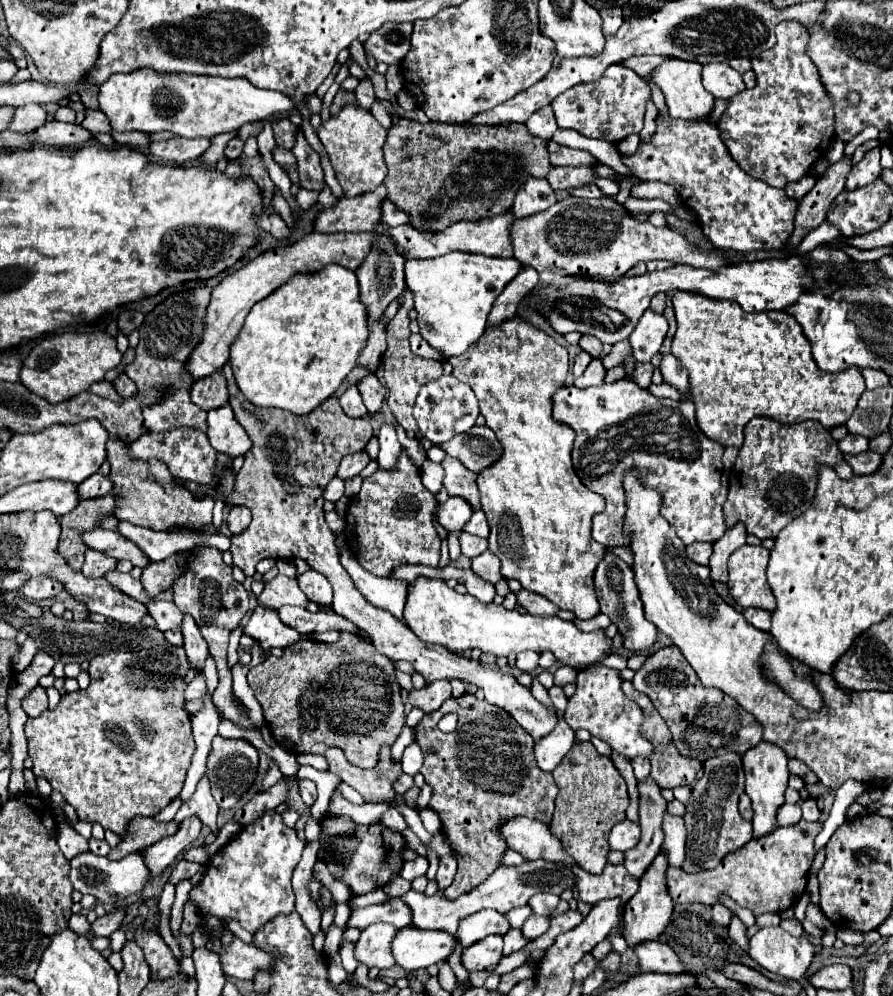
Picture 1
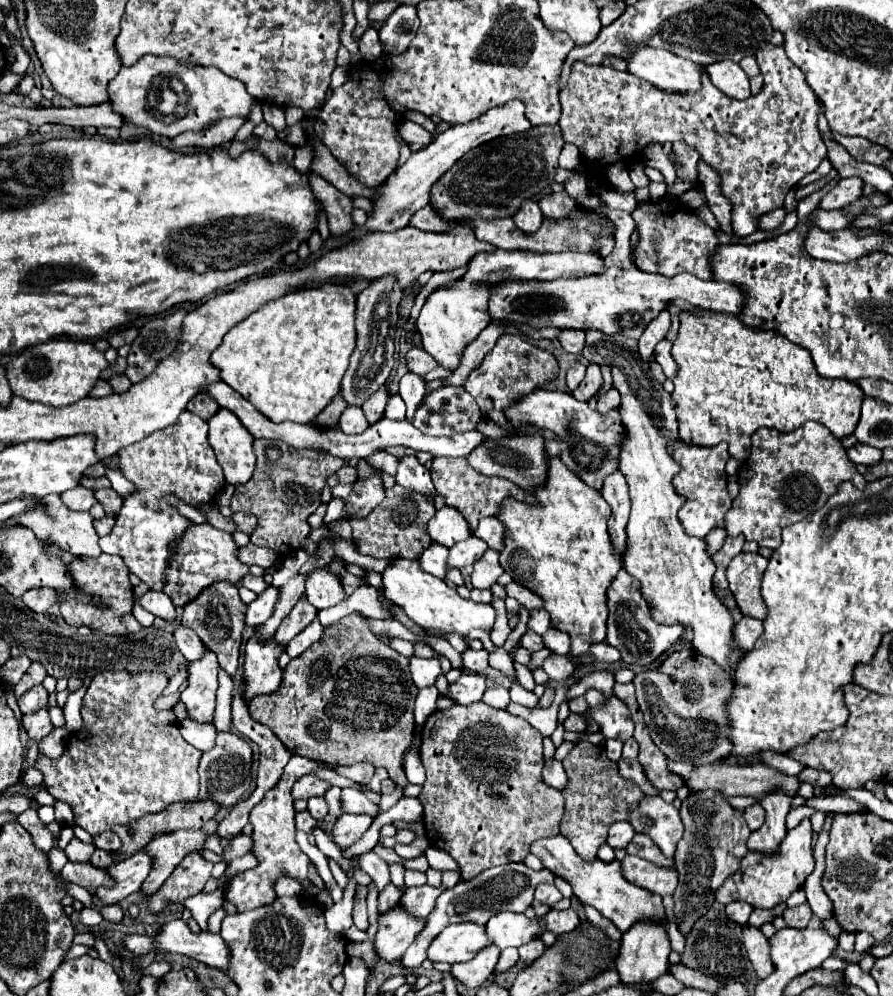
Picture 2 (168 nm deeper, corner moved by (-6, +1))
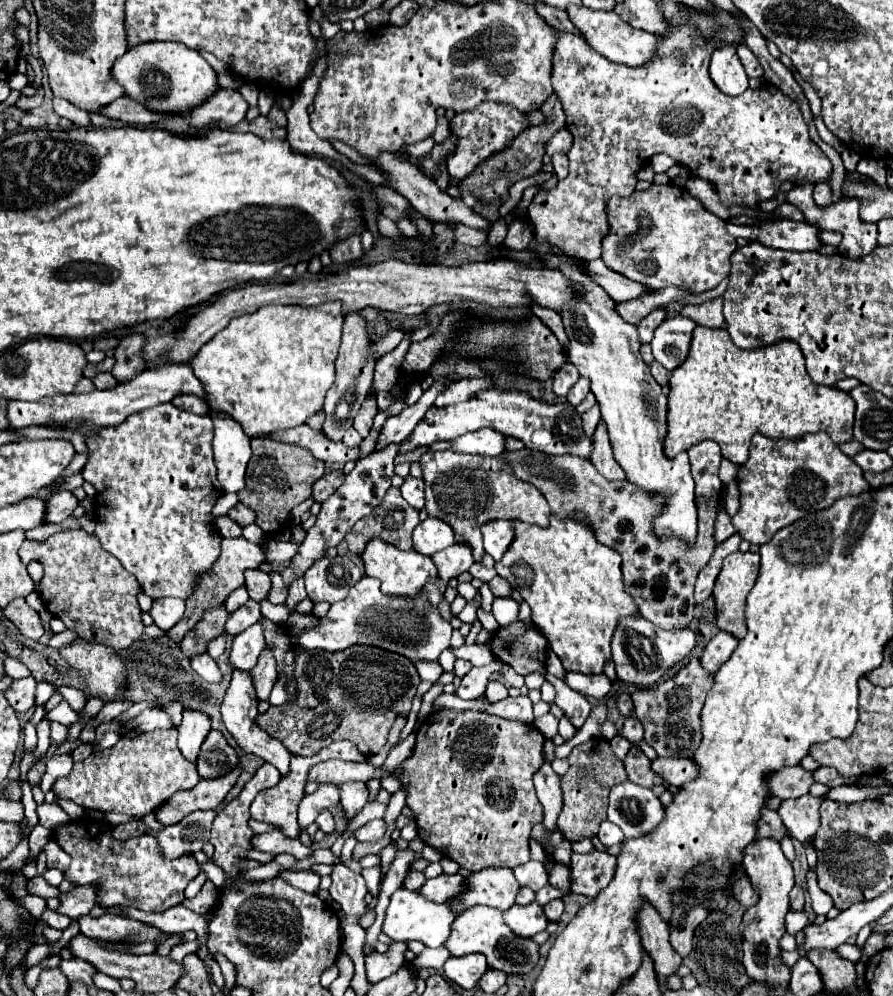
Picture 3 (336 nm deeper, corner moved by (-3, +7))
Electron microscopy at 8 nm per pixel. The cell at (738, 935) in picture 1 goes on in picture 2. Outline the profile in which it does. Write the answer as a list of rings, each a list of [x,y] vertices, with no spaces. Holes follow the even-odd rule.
[[[744,926],[744,946],[746,946],[748,958],[750,958],[752,966],[754,966],[756,978],[758,980],[768,978],[772,974],[772,970],[774,970],[774,964],[770,960],[770,946],[768,946],[766,936],[758,928]]]

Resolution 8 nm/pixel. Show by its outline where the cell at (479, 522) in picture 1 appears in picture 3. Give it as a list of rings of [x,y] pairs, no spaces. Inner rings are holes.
[[[491,520],[483,524],[483,538],[485,538],[485,552],[491,554],[495,560],[507,552],[509,544],[513,542],[513,528],[509,520]]]

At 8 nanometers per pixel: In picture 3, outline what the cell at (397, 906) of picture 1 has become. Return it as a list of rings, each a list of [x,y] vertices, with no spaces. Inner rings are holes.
[[[441,874],[433,880],[427,880],[421,888],[419,894],[423,894],[423,898],[431,900],[431,902],[447,902],[449,898],[455,898],[463,892],[463,876],[461,874]]]

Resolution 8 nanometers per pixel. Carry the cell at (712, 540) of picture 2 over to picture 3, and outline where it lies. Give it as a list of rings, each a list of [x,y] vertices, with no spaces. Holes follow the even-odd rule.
[[[719,510],[717,520],[715,520],[715,542],[727,540],[731,534],[735,534],[735,528],[731,524],[731,518],[725,510]]]

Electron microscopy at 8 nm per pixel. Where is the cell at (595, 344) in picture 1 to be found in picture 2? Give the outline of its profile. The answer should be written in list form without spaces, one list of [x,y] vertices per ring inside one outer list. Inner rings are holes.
[[[560,330],[558,340],[566,352],[580,354],[584,346],[584,332],[582,330]]]

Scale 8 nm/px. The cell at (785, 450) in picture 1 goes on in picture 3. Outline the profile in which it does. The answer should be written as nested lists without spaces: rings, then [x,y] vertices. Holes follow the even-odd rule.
[[[825,432],[805,434],[801,438],[767,438],[755,434],[749,460],[739,466],[737,484],[741,508],[731,522],[743,540],[759,546],[767,544],[777,530],[831,506],[837,498],[869,490],[863,470]]]

